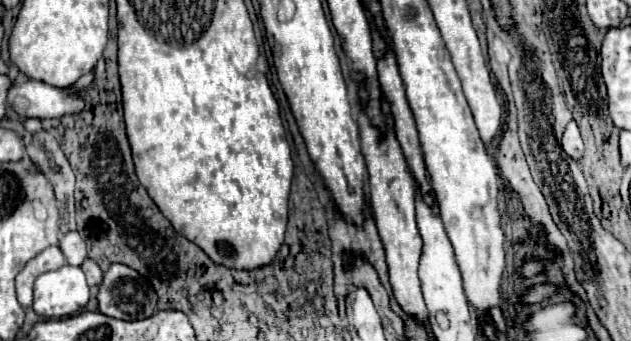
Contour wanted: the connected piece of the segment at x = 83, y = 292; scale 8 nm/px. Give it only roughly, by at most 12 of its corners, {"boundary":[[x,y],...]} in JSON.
{"boundary":[[61,266],[35,280],[33,310],[71,316],[89,302],[85,274]]}

